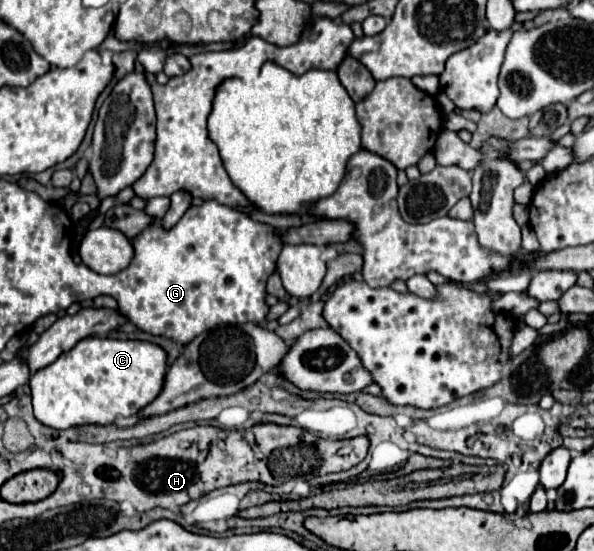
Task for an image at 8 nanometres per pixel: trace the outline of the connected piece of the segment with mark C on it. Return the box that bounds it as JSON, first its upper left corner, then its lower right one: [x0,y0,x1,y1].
[30,336,168,430]

